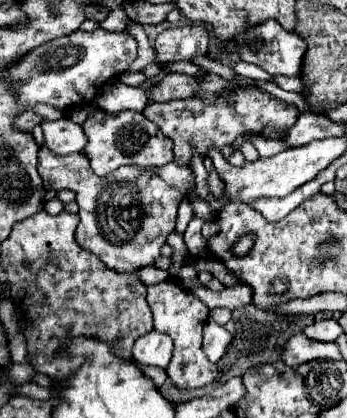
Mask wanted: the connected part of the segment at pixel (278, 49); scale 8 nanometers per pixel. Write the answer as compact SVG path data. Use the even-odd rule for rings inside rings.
M264 20L262 24L256 24L252 28L246 28L246 32L238 34L232 44L236 46L236 54L244 62L252 62L266 70L268 74L282 74L282 76L300 76L302 56L306 52L306 42L296 36L294 32L284 30L276 20Z

